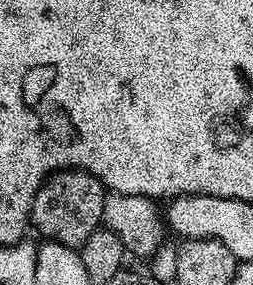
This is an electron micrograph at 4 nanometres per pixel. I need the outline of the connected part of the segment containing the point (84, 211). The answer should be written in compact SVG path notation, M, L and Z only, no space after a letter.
M60 170L51 174L32 200L30 221L33 229L38 229L43 239L81 248L84 240L88 240L88 236L103 225L102 213L107 193L102 181L86 170Z

